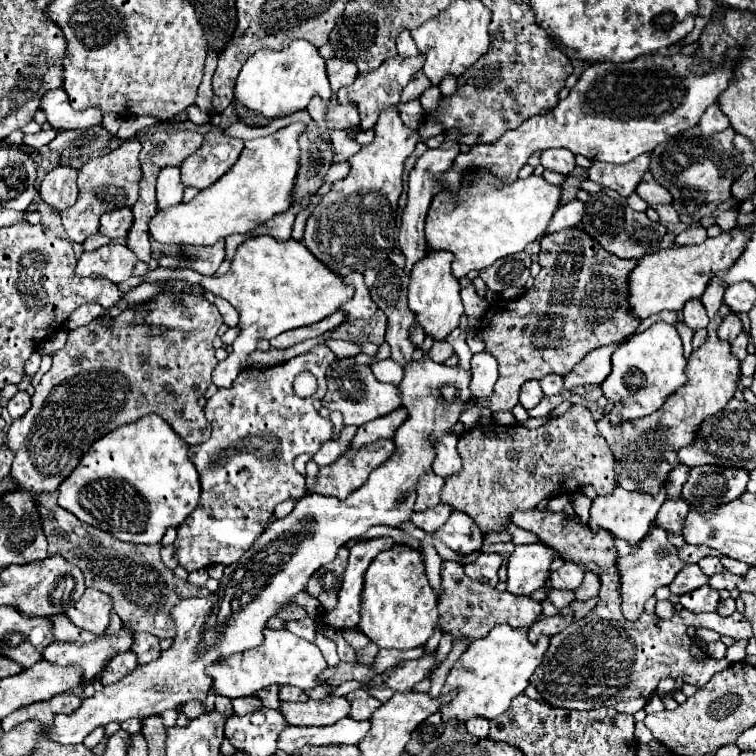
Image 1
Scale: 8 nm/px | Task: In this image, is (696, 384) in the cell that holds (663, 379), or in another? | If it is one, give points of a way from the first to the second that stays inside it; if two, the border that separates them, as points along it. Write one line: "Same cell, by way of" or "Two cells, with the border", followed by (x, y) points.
Two cells, with the border (648, 416), (653, 414), (653, 412), (659, 411), (659, 408), (662, 408), (663, 404), (680, 387), (685, 385), (687, 381), (685, 368), (688, 360)

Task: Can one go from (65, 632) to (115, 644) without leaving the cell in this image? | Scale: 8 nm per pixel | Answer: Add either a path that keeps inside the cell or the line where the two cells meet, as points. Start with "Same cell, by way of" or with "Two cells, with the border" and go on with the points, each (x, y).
Two cells, with the border (52, 641), (55, 641), (56, 643), (90, 644), (98, 642), (100, 640), (100, 635)

